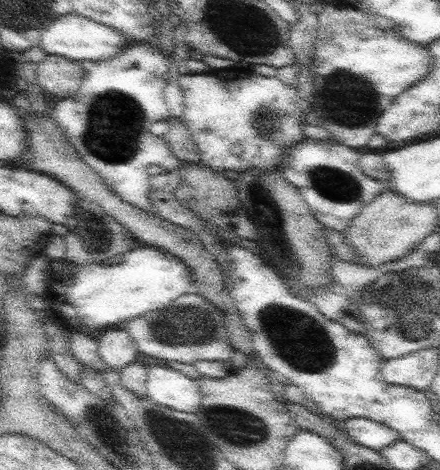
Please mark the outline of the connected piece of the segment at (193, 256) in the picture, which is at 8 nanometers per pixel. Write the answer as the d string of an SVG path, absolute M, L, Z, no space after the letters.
M26 114L24 116L24 126L28 130L28 138L30 138L30 150L32 150L32 168L34 170L44 170L46 176L56 178L60 182L64 182L66 186L70 186L72 190L76 190L76 194L80 194L82 200L94 202L98 204L106 214L110 214L112 218L116 218L130 234L132 240L140 240L142 244L150 244L154 248L166 250L178 258L182 258L190 270L192 270L192 280L194 280L194 288L202 298L206 298L208 302L212 302L222 314L226 314L230 308L236 308L232 296L228 294L226 282L224 282L224 274L222 268L218 264L218 260L204 248L204 244L198 240L196 232L180 228L156 214L148 214L138 210L136 206L124 202L120 196L116 196L116 192L110 190L110 186L106 186L100 176L82 160L82 156L76 152L76 148L70 144L70 140L66 138L66 132L60 130L58 122L54 116L46 116L46 114Z

